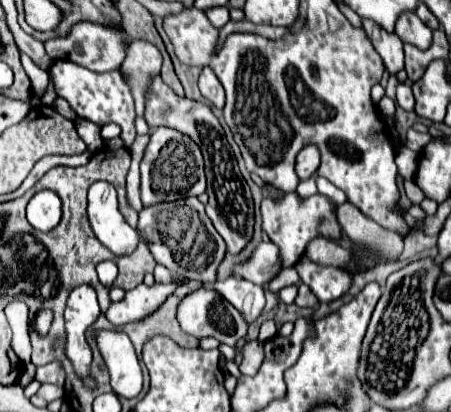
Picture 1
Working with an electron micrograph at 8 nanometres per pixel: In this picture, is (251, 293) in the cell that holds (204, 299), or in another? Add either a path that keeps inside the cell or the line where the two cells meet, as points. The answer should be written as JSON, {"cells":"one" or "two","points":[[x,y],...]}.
{"cells":"two","points":[[199,289],[215,289],[215,292],[218,292],[225,300],[228,300],[239,310],[243,315],[244,321],[247,321],[252,326]]}

